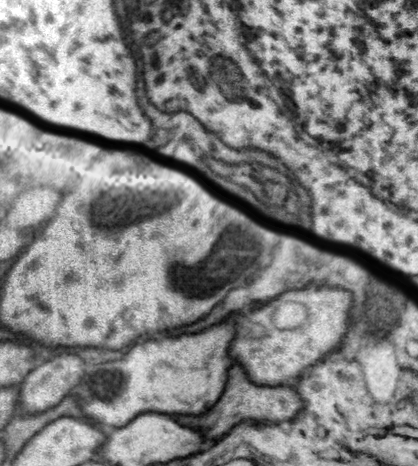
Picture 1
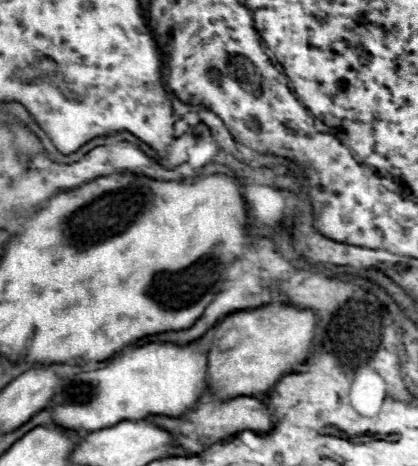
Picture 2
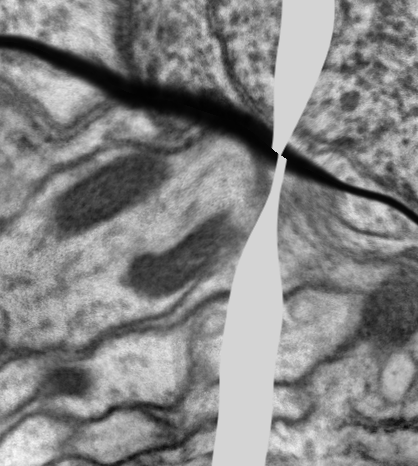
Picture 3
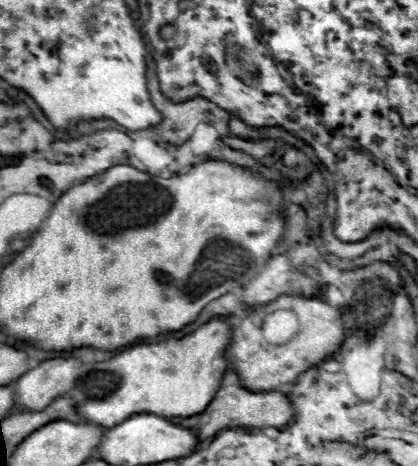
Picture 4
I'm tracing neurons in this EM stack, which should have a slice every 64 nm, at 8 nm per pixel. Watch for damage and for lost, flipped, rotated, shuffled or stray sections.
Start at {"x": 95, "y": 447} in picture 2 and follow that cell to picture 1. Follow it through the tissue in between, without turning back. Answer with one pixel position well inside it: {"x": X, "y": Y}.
{"x": 152, "y": 439}

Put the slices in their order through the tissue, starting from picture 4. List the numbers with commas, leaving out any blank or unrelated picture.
4, 1, 3, 2

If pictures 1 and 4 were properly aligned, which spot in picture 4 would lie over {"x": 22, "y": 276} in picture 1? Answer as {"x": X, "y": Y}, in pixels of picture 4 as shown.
{"x": 7, "y": 285}

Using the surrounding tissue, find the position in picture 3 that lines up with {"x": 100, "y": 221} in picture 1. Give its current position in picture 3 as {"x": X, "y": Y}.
{"x": 73, "y": 214}

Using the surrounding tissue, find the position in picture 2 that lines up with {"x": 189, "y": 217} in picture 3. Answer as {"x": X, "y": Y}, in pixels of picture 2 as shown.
{"x": 195, "y": 239}

